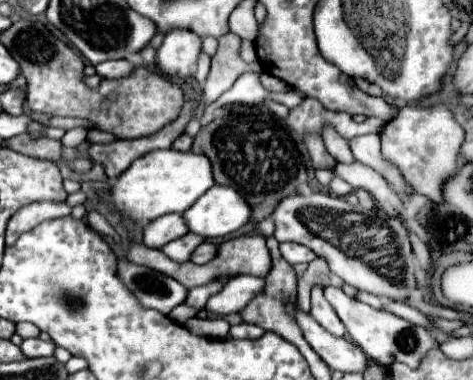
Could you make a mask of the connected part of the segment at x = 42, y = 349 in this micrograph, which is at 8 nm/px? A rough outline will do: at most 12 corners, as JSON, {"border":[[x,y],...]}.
{"border":[[25,339],[21,351],[25,357],[51,357],[53,341]]}

